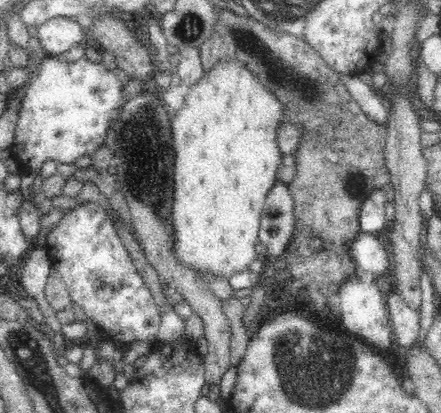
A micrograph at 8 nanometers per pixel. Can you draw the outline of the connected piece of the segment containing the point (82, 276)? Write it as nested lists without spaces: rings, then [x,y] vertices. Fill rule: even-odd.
[[[89,202],[65,211],[46,241],[53,269],[64,280],[71,300],[108,335],[110,342],[132,345],[136,341],[148,340],[158,343],[162,309],[155,304],[154,296],[145,286],[104,207],[98,202]]]

